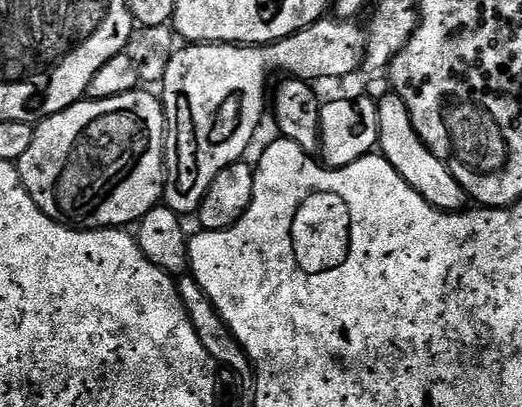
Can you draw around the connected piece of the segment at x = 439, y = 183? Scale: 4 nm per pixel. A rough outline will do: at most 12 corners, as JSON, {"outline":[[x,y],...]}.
{"outline":[[396,93],[377,100],[380,154],[436,210],[468,203]]}

